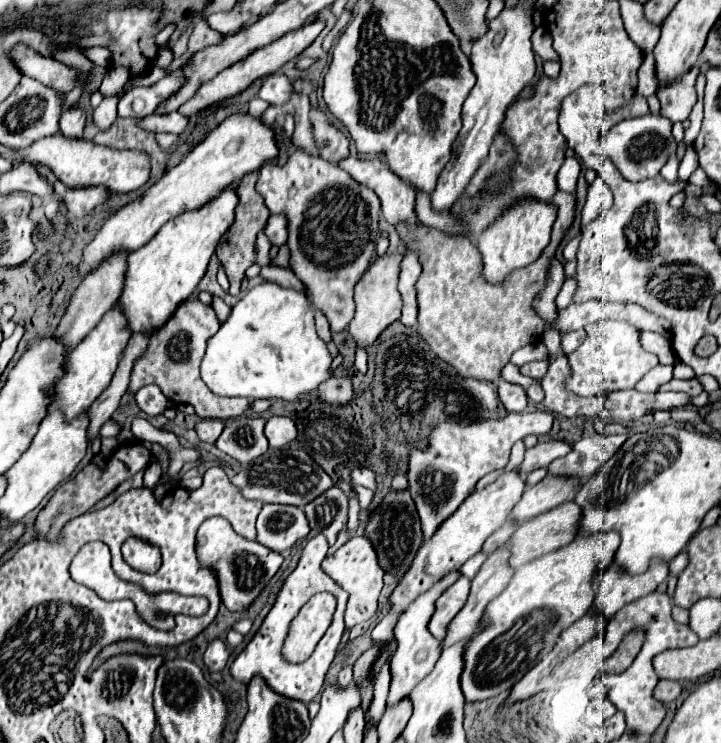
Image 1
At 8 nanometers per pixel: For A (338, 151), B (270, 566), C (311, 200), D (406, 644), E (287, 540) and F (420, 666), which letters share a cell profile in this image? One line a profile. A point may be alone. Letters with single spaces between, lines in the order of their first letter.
A
B
C
D F
E

